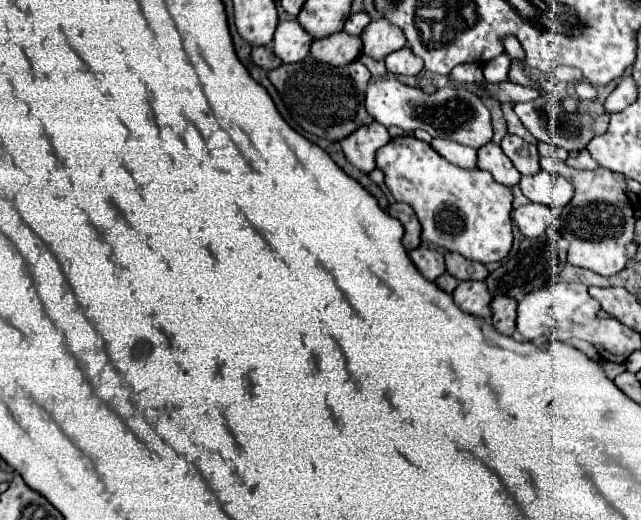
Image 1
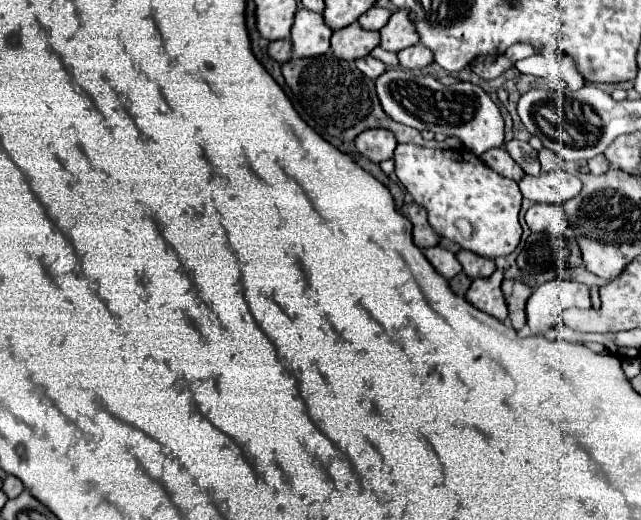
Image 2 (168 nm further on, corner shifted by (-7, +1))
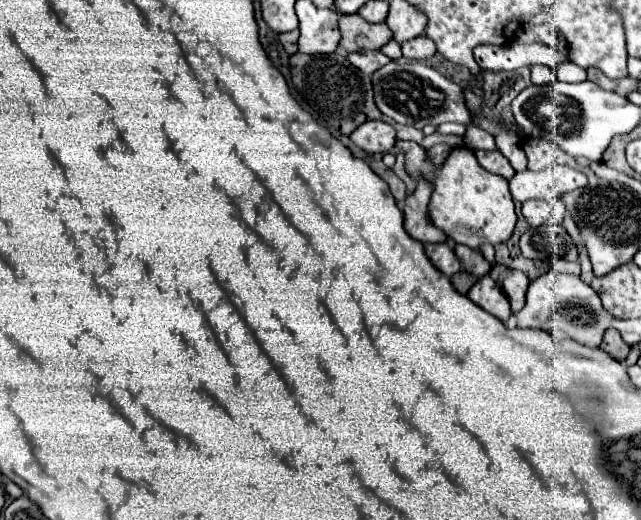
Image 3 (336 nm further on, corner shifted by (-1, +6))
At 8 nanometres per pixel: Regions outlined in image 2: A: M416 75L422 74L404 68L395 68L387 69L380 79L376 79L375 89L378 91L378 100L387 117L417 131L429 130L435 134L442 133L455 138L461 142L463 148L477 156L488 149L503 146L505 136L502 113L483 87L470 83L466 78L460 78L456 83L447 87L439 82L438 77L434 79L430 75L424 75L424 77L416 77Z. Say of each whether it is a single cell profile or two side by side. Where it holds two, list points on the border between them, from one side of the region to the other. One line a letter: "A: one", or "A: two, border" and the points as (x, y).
A: one

